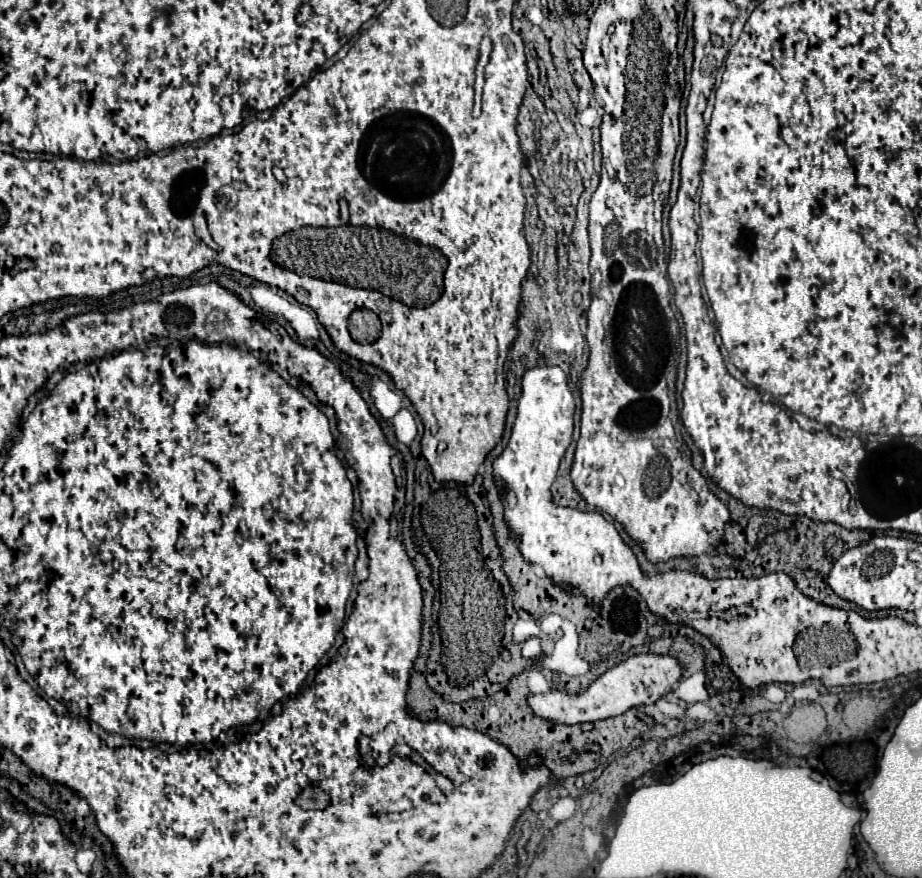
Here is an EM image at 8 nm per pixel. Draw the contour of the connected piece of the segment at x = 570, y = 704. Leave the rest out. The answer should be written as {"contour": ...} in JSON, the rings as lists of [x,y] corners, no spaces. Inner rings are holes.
{"contour":[[[634,654],[620,662],[618,666],[612,666],[608,670],[608,678],[594,680],[586,690],[578,694],[570,694],[566,690],[548,690],[544,694],[530,694],[528,706],[530,710],[552,722],[552,724],[582,724],[582,722],[596,722],[606,720],[618,714],[624,714],[626,710],[642,704],[654,704],[662,696],[672,692],[672,686],[682,678],[684,666],[674,656],[660,656],[660,654]]]}

